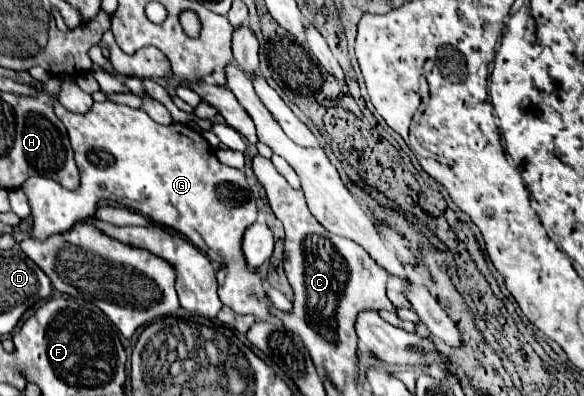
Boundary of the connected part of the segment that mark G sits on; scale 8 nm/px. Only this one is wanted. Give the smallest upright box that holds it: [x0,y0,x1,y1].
[22,97,270,321]

